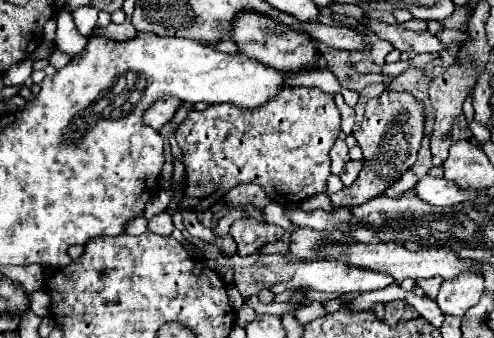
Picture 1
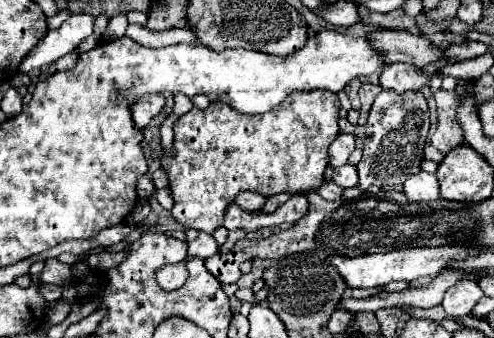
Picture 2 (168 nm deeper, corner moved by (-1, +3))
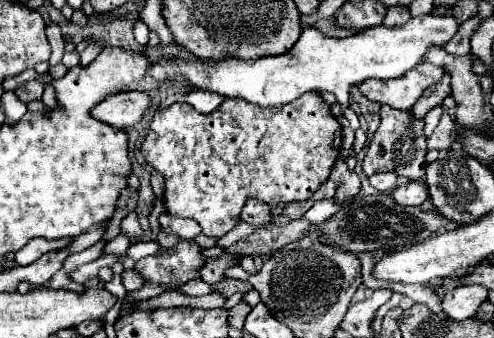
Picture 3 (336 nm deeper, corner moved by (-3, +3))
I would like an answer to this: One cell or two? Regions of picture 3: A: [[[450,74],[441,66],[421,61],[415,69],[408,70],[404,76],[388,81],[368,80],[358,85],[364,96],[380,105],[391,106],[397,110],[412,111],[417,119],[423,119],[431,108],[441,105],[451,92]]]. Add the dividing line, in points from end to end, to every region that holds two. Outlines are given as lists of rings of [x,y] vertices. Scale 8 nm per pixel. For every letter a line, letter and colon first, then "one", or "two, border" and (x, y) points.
A: two, border (445, 70), (442, 77), (416, 100), (411, 107), (412, 110)

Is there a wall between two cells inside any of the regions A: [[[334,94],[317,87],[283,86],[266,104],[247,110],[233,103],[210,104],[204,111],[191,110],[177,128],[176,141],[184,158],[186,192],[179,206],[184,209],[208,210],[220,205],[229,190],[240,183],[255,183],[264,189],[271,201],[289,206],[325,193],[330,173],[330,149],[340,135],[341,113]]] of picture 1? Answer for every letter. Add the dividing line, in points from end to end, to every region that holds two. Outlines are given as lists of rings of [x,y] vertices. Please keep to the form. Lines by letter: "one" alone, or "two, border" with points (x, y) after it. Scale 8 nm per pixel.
A: one

